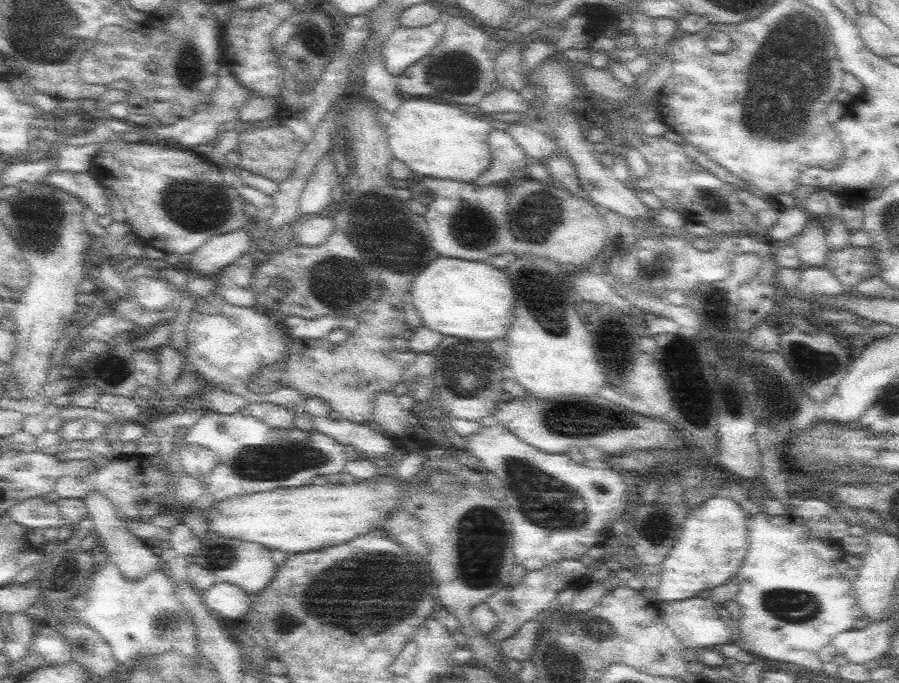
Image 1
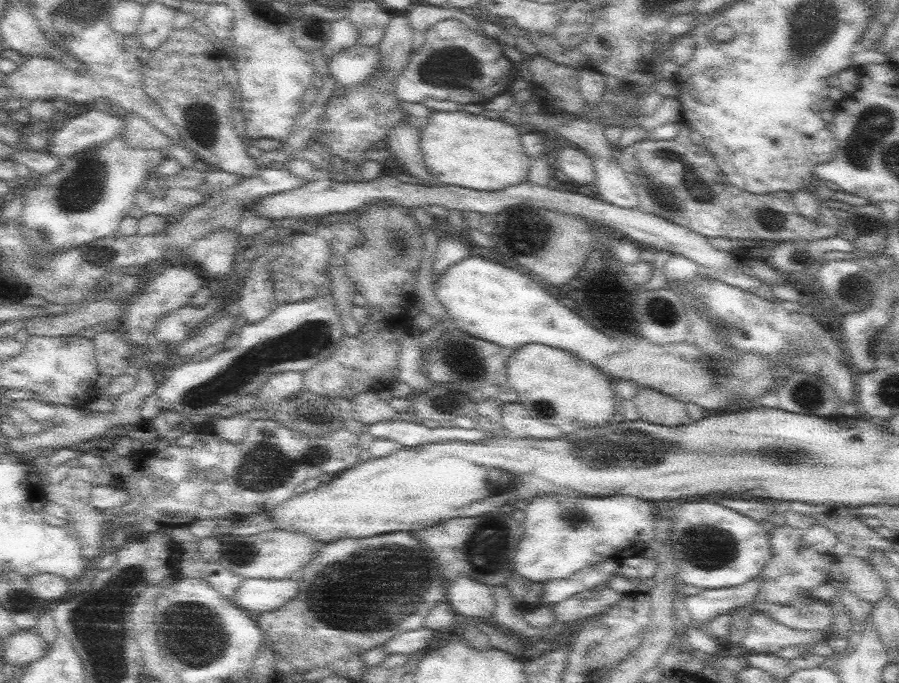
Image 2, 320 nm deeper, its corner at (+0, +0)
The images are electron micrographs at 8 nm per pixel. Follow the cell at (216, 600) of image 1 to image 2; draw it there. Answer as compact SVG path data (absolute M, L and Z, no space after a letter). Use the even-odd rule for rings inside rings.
M298 577L282 580L243 579L234 602L254 618L290 602L299 591Z

